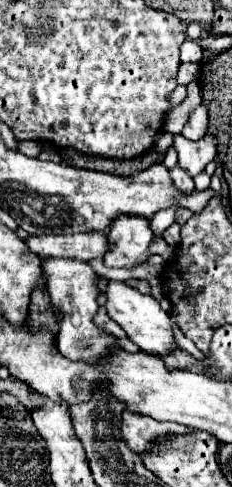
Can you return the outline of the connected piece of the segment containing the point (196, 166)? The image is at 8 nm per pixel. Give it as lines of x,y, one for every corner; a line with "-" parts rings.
206,134
198,142
184,140
184,136
174,136
172,146
178,152
178,164
192,176
200,174
216,156
216,138
212,134

